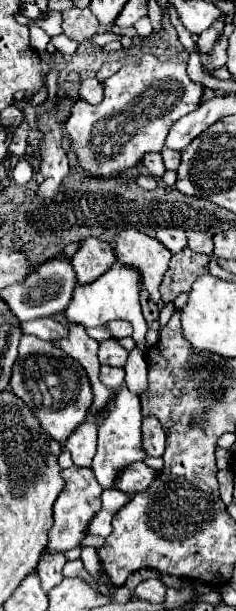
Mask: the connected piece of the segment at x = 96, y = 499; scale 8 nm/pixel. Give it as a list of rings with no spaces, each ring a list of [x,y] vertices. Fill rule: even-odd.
[[[71,466],[61,470],[61,476],[65,478],[65,490],[59,494],[53,506],[53,528],[49,532],[49,544],[45,548],[47,552],[65,552],[75,548],[85,536],[87,524],[91,522],[91,518],[101,510],[103,488],[97,484],[97,478],[93,476],[91,468]]]

